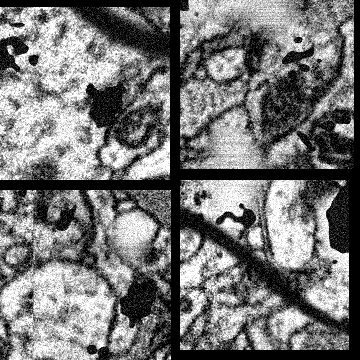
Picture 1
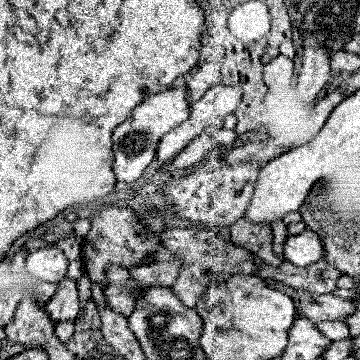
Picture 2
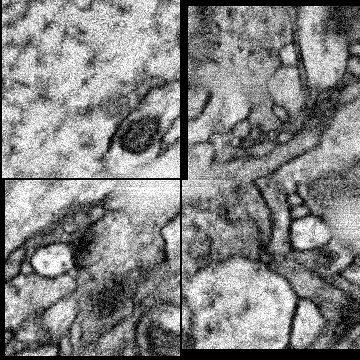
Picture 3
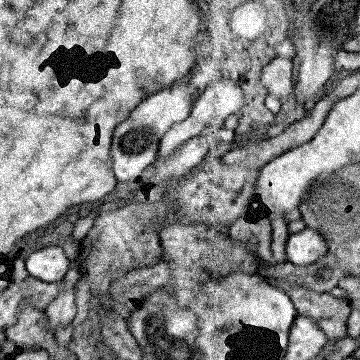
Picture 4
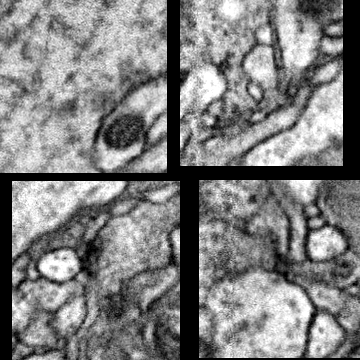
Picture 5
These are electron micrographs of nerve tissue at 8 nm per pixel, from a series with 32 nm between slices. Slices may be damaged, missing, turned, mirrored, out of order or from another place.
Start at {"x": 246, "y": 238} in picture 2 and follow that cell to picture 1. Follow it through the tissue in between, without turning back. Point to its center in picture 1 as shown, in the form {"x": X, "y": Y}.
{"x": 65, "y": 199}

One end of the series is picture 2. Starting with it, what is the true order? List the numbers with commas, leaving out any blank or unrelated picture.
2, 4, 5, 3, 1

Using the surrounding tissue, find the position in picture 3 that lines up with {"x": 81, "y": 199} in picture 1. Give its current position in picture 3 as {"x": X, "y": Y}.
{"x": 259, "y": 199}

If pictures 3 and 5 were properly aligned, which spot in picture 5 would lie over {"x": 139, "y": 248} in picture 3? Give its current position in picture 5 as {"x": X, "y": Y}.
{"x": 146, "y": 253}

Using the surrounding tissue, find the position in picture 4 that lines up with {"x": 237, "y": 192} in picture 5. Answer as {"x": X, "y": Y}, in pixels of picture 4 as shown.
{"x": 218, "y": 194}

